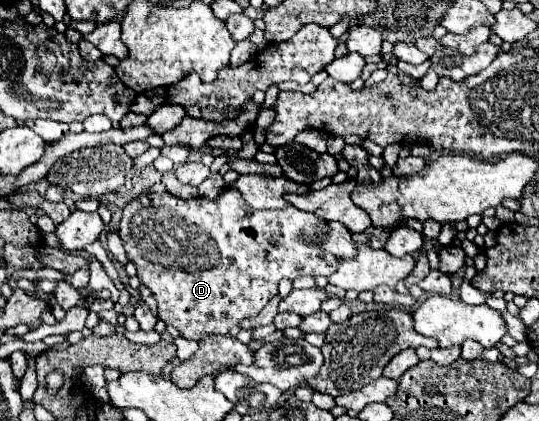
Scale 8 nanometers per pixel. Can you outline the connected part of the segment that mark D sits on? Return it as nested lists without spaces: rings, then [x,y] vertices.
[[[224,190],[216,200],[208,200],[208,198],[182,200],[182,198],[176,198],[168,192],[140,194],[130,204],[124,206],[122,220],[120,220],[120,226],[118,226],[118,234],[124,242],[126,256],[136,266],[136,276],[142,280],[142,284],[152,292],[154,300],[158,302],[158,316],[166,324],[174,326],[180,332],[182,338],[188,338],[188,340],[198,340],[198,338],[202,338],[202,334],[228,334],[230,326],[238,326],[240,320],[256,316],[266,306],[266,302],[272,296],[276,296],[276,286],[282,278],[294,280],[296,276],[302,276],[302,274],[310,274],[310,276],[330,276],[330,274],[334,274],[334,270],[338,268],[338,260],[332,254],[326,254],[324,250],[318,250],[316,240],[314,240],[314,236],[322,234],[322,230],[326,230],[326,222],[322,222],[320,218],[314,218],[314,214],[306,214],[302,210],[296,210],[294,206],[288,206],[288,208],[282,208],[282,210],[254,210],[254,208],[246,206],[246,202],[242,202],[242,196],[234,194],[234,190]]]

